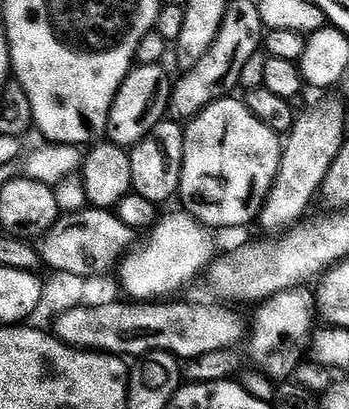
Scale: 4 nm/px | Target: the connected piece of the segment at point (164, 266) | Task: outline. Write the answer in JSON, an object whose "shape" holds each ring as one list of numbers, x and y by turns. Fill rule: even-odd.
{"shape":[[179,212,169,218,161,217,150,231,148,244,138,253,131,253,119,267,122,290,132,300,164,300,174,290,195,276,196,272,213,261,212,246,208,243,209,231,191,214]]}

